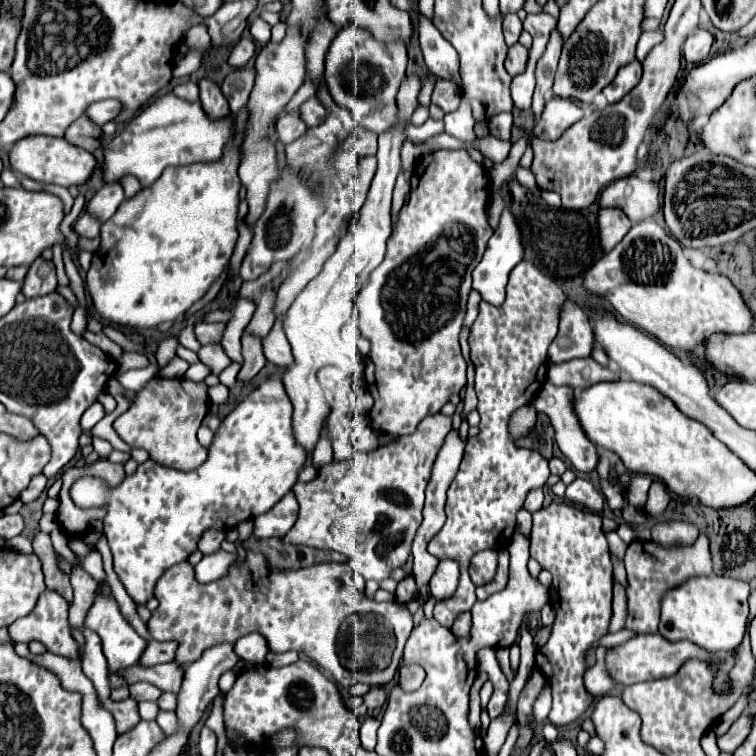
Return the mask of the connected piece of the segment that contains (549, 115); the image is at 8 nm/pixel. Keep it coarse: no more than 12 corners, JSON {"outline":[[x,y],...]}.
{"outline":[[563,98],[547,100],[533,136],[557,140],[585,116]]}

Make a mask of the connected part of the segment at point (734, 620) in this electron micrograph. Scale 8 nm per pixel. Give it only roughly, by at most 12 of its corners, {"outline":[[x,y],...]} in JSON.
{"outline":[[691,578],[665,594],[659,632],[709,652],[747,634],[749,586]]}

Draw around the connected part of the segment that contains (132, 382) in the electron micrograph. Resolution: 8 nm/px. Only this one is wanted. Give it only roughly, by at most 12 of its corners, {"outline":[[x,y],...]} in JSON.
{"outline":[[157,364],[129,370],[117,380],[127,390],[139,390],[159,372]]}

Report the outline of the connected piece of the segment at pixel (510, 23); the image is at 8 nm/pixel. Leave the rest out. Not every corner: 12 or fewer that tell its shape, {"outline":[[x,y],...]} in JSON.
{"outline":[[517,14],[503,16],[507,46],[517,42],[523,26]]}

